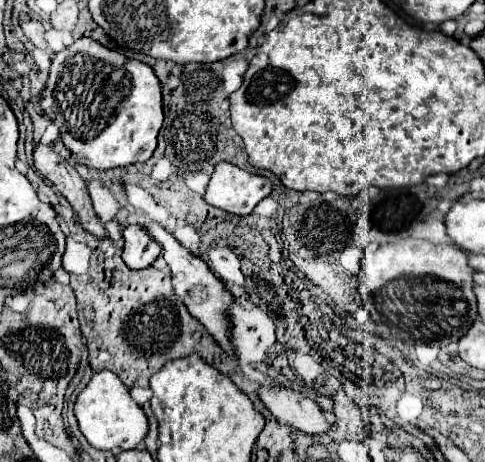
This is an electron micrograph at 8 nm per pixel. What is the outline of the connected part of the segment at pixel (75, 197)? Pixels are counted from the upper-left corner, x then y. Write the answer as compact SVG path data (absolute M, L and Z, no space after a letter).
M36 144L34 150L34 166L36 170L54 184L54 188L66 196L70 206L74 208L78 222L84 230L88 230L94 236L106 236L106 230L102 222L98 220L90 196L86 192L86 182L80 178L80 174L74 170L72 164L68 164L52 144Z

